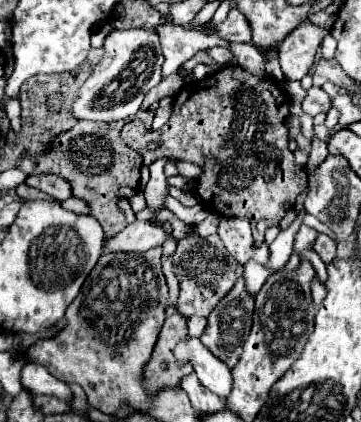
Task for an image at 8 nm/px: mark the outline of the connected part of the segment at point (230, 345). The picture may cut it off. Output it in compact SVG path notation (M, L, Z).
M240 277L234 285L234 289L230 289L230 293L226 293L226 297L210 311L208 315L208 325L204 329L204 333L200 335L202 343L218 357L222 359L226 365L234 367L240 359L242 353L242 343L246 341L250 327L252 327L252 313L254 313L254 295L248 293L244 277Z

